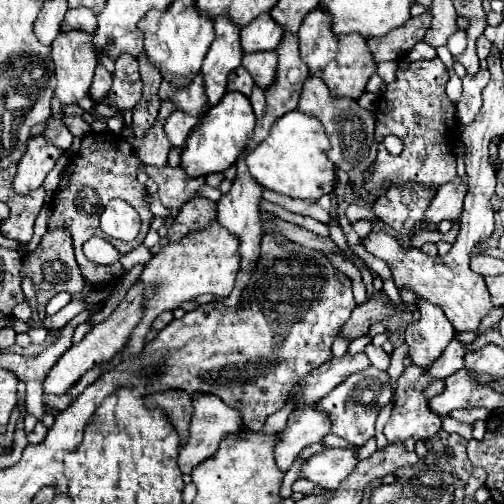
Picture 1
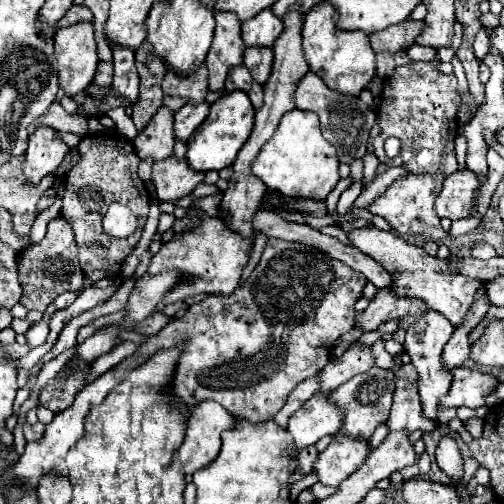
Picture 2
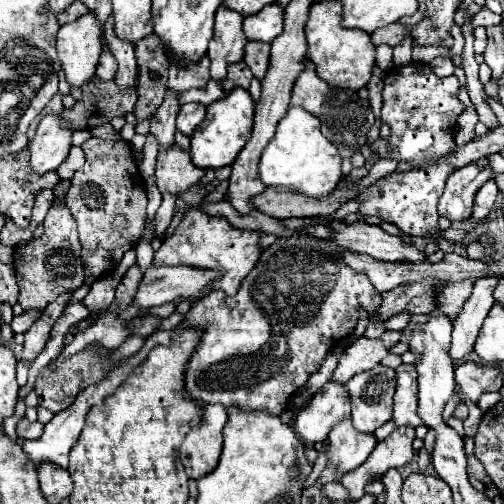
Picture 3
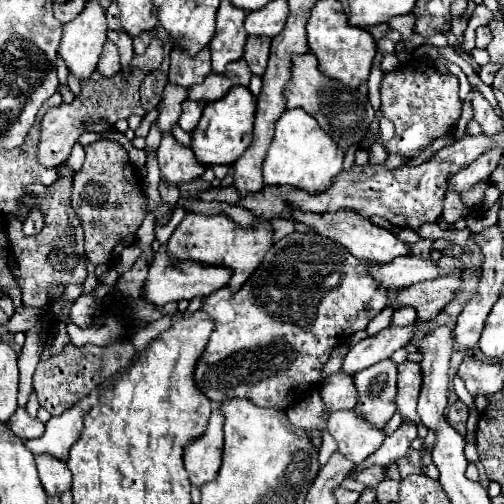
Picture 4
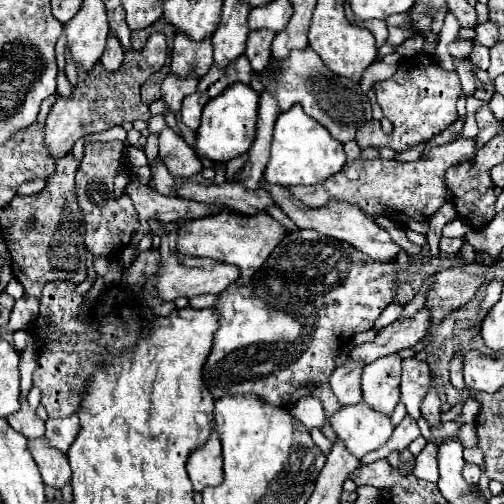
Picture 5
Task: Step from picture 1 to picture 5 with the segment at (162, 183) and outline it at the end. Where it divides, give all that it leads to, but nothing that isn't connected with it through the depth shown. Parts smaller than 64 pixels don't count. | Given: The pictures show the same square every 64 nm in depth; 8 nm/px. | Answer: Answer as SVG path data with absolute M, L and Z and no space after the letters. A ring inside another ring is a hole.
M164 128L158 138L159 157L164 160L172 176L192 176L202 170L194 150L184 144L182 136L172 128Z

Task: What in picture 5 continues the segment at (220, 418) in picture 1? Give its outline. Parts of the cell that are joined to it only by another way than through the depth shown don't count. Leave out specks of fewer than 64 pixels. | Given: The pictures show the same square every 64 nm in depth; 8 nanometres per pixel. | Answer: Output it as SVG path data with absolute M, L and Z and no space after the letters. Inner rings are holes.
M216 432L210 434L204 448L192 452L186 464L188 476L194 484L194 492L202 492L208 486L218 486L224 480L222 472L222 444Z

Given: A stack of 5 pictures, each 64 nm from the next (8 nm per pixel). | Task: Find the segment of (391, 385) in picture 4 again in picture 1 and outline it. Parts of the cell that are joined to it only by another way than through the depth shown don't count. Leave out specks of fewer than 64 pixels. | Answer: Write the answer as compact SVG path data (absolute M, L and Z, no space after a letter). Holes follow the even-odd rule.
M370 366L364 372L352 374L348 380L338 384L326 398L318 402L318 408L330 416L334 434L338 434L340 438L344 438L354 446L362 446L366 440L374 436L374 422L378 418L378 412L386 404L390 404L390 398L392 398L392 386L388 372Z

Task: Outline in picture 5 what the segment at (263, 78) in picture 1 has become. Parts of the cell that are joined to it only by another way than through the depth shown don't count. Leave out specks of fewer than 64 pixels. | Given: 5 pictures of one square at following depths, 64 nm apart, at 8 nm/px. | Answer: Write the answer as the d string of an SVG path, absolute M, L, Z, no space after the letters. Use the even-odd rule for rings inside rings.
M252 30L250 36L248 36L248 44L246 44L246 58L250 60L252 64L252 70L254 72L262 72L268 64L270 64L270 44L274 40L276 32L272 30Z

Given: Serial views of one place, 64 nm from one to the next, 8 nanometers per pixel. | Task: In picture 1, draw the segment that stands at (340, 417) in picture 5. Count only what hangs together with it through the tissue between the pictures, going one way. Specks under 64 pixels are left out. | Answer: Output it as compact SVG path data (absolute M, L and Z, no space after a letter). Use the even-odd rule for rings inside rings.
M326 448L302 466L302 476L322 488L334 490L358 464L358 448Z

